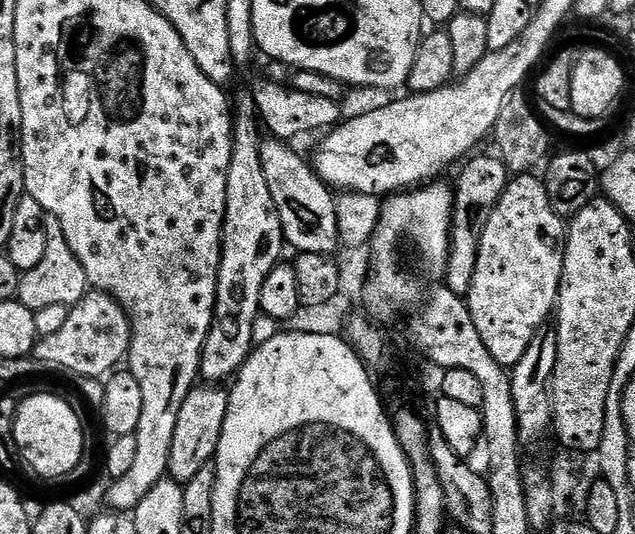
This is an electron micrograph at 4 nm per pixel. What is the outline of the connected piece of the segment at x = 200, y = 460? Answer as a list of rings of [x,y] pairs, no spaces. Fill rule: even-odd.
[[[220,387],[193,388],[181,410],[178,411],[177,426],[174,427],[170,444],[167,476],[179,483],[187,483],[203,474],[215,458],[216,448],[222,435],[222,423],[228,410],[228,393]]]

